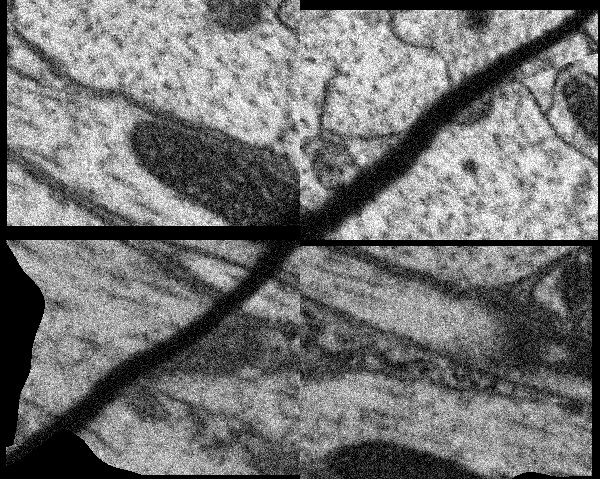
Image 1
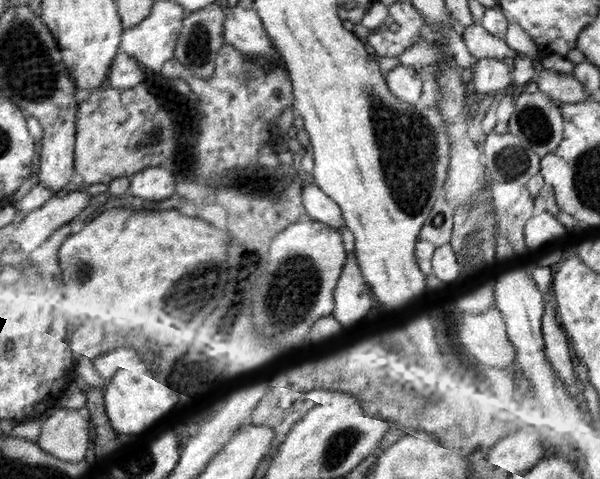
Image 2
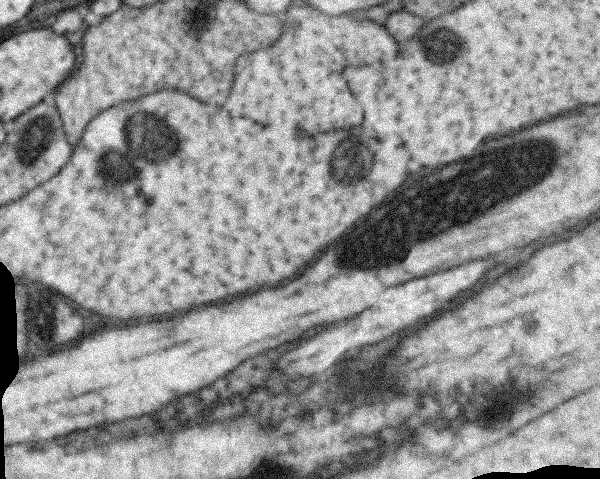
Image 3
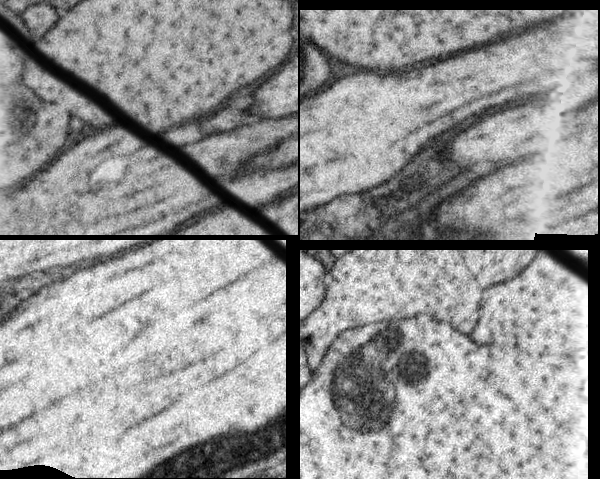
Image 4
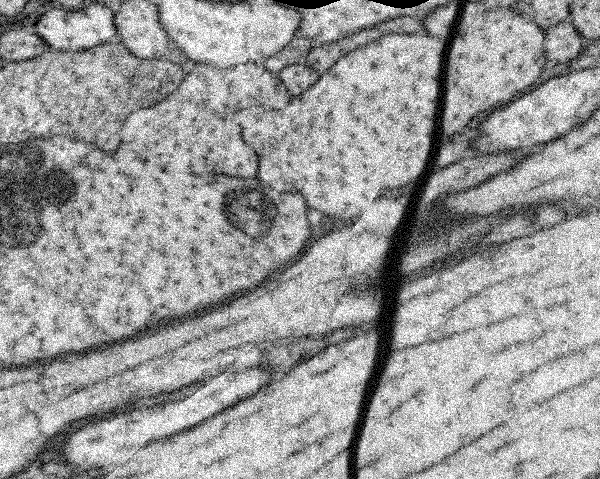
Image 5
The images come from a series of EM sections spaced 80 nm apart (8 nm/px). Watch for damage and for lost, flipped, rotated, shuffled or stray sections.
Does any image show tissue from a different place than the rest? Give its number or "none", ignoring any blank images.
2

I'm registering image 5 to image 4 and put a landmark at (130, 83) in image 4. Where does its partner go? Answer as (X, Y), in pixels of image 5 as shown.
(395, 140)

